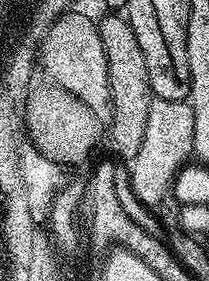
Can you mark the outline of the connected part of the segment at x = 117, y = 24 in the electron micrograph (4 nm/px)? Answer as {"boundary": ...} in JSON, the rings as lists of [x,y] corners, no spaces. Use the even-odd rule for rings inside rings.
{"boundary":[[[109,16],[113,17],[100,18],[97,27],[99,39],[103,41],[103,55],[107,55],[107,79],[113,104],[108,136],[113,137],[113,145],[119,156],[132,159],[139,151],[139,143],[143,143],[143,131],[147,131],[147,111],[151,111],[155,98],[147,75],[147,59],[143,59],[143,47],[139,47],[135,31],[124,16]]]}

